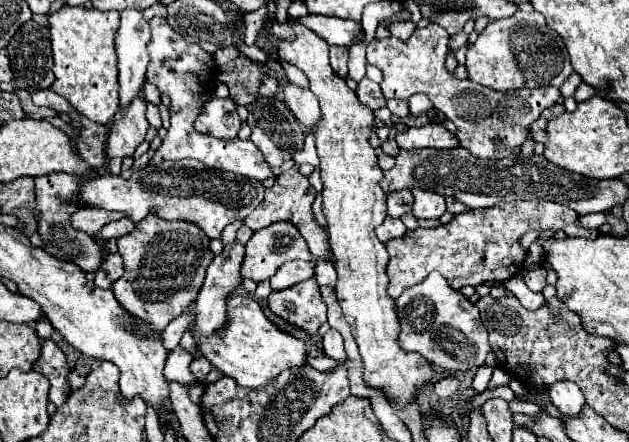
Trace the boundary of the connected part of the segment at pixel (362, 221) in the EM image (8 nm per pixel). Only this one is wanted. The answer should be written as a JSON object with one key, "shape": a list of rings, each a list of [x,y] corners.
{"shape":[[[292,18],[282,24],[276,20],[266,22],[266,30],[276,58],[300,68],[308,76],[310,90],[320,102],[322,116],[310,134],[316,138],[320,156],[320,176],[324,184],[322,210],[328,220],[330,248],[336,256],[336,296],[360,348],[364,360],[364,380],[368,386],[380,388],[388,398],[404,406],[412,396],[416,396],[416,390],[432,378],[434,372],[424,356],[406,352],[398,346],[400,324],[396,304],[386,292],[388,250],[374,234],[386,218],[386,196],[380,188],[384,172],[378,168],[378,156],[370,146],[370,136],[378,130],[374,124],[374,114],[370,108],[360,104],[356,92],[348,88],[344,78],[334,76],[328,58],[328,44],[322,42],[316,32],[310,32],[304,24],[298,24],[298,20]]]}

